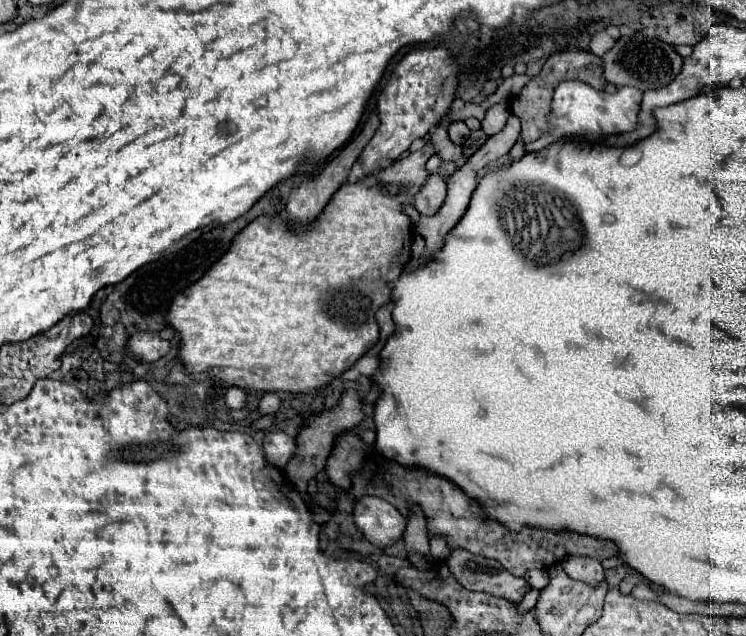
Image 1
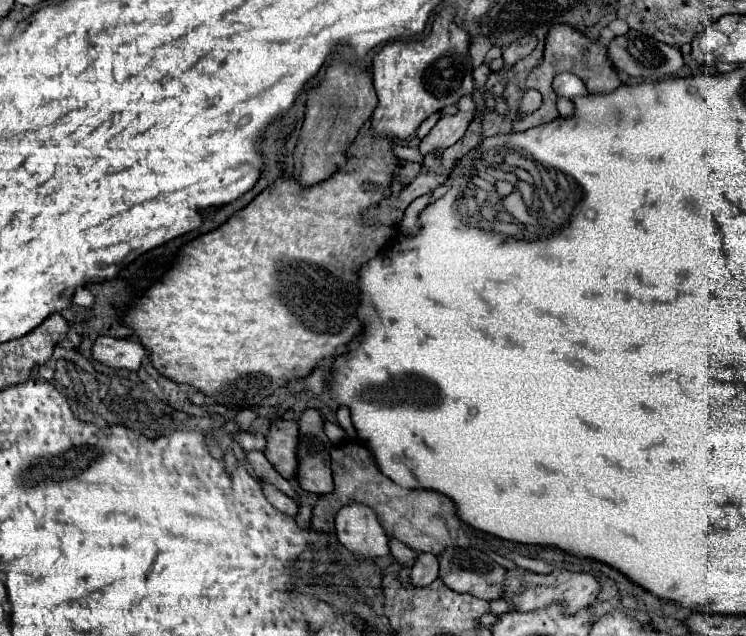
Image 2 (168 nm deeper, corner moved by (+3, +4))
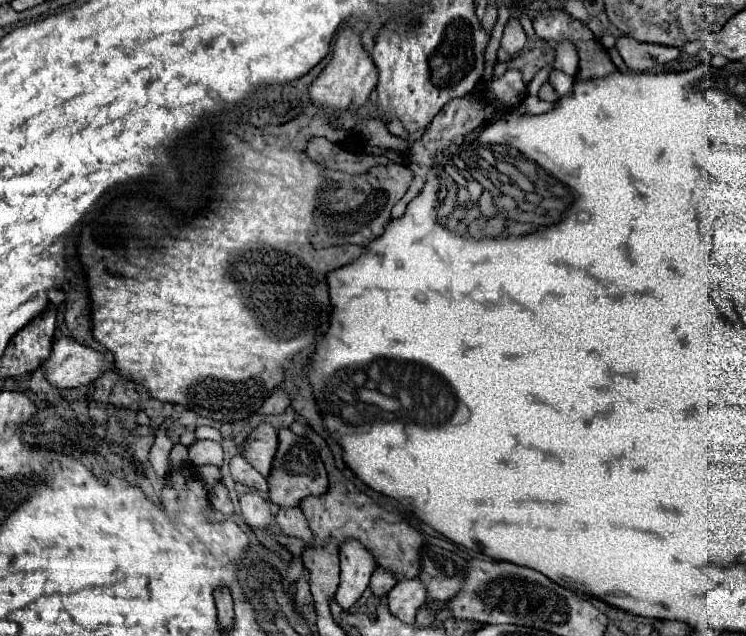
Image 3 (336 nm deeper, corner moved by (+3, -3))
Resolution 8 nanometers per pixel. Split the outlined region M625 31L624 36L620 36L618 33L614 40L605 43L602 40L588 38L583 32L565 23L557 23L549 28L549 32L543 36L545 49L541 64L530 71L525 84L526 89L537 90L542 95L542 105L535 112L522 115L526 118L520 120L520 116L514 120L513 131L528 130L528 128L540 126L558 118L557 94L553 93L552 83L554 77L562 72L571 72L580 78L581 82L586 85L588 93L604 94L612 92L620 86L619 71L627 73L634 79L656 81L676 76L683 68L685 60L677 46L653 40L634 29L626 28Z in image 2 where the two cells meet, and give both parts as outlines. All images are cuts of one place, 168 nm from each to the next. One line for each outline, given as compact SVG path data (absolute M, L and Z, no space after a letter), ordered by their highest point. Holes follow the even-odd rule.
M557 23L549 28L543 36L545 43L545 49L543 52L543 59L541 64L535 66L526 80L526 89L537 90L542 95L543 102L535 112L527 113L518 117L513 121L513 131L521 132L533 128L534 126L540 126L541 124L553 121L558 118L558 110L556 109L557 94L553 93L552 83L556 75L562 72L571 72L575 74L577 78L580 78L581 82L584 82L588 93L591 94L604 94L616 90L620 86L617 69L614 67L612 61L609 60L607 43L602 40L593 40L588 38L586 34L578 31L573 26L565 23Z
M626 28L625 31L624 36L618 33L614 40L607 43L609 60L612 61L617 71L627 73L634 79L656 81L676 76L683 68L685 60L677 46L653 40L634 29Z

